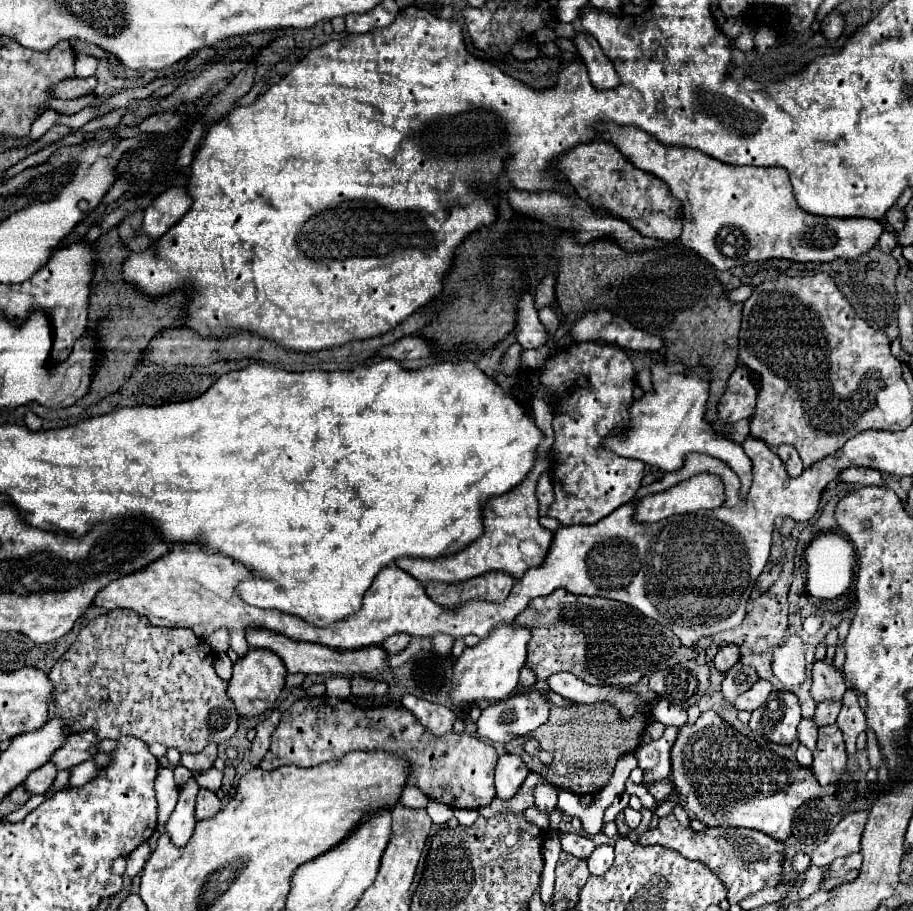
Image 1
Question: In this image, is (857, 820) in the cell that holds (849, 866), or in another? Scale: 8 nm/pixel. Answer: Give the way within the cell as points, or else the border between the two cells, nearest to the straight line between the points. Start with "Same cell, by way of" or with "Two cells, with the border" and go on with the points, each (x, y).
Two cells, with the border (829, 866), (832, 864), (832, 861), (835, 861), (837, 858), (850, 856), (851, 854), (860, 852)

